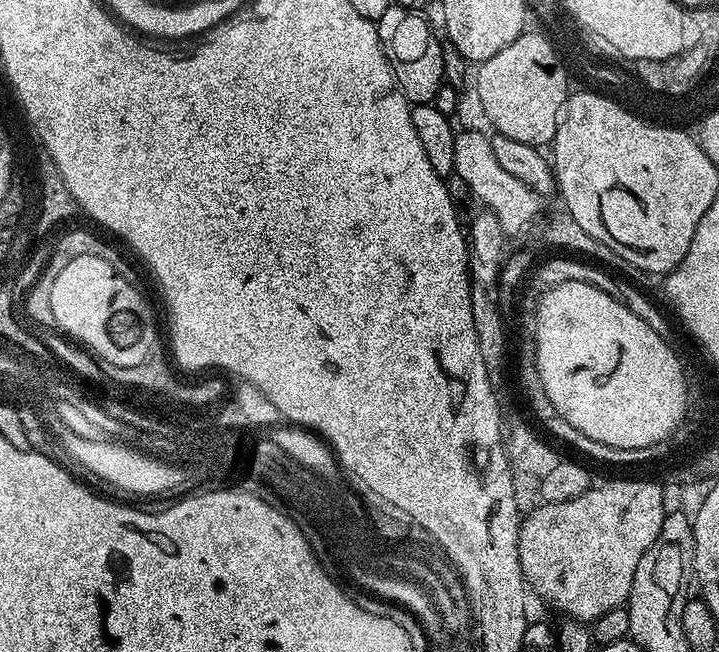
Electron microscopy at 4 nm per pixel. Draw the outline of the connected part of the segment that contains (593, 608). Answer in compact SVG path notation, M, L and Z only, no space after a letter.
M608 480L605 484L599 484L597 483L595 486L586 489L582 494L578 494L578 498L570 498L557 504L541 503L521 519L520 533L518 534L518 558L522 566L525 585L531 591L533 588L550 607L565 612L565 617L577 622L594 621L602 614L606 614L606 610L614 610L627 605L630 586L634 582L634 570L638 570L638 562L642 558L642 554L646 550L650 550L650 542L654 542L654 538L658 538L658 530L662 530L662 522L666 515L663 506L664 489L652 480Z

